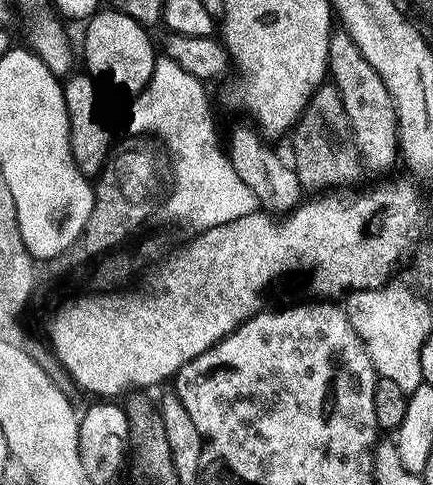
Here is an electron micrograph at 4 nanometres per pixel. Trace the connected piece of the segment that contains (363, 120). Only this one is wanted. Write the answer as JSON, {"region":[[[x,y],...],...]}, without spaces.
{"region":[[[344,30],[334,31],[329,38],[328,79],[339,90],[343,100],[343,110],[347,110],[349,125],[353,131],[353,140],[362,165],[373,172],[389,172],[399,164],[399,145],[397,143],[397,111],[393,105],[383,78],[371,70],[371,62],[359,54],[359,46],[351,42]]]}

